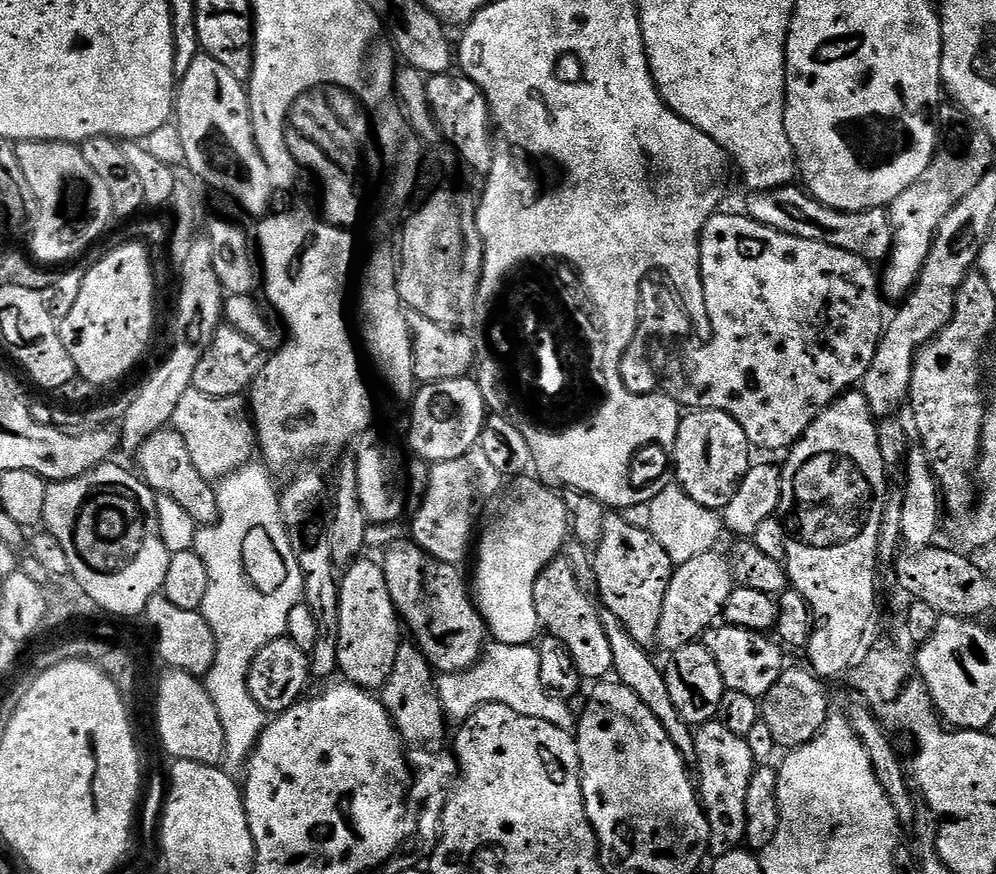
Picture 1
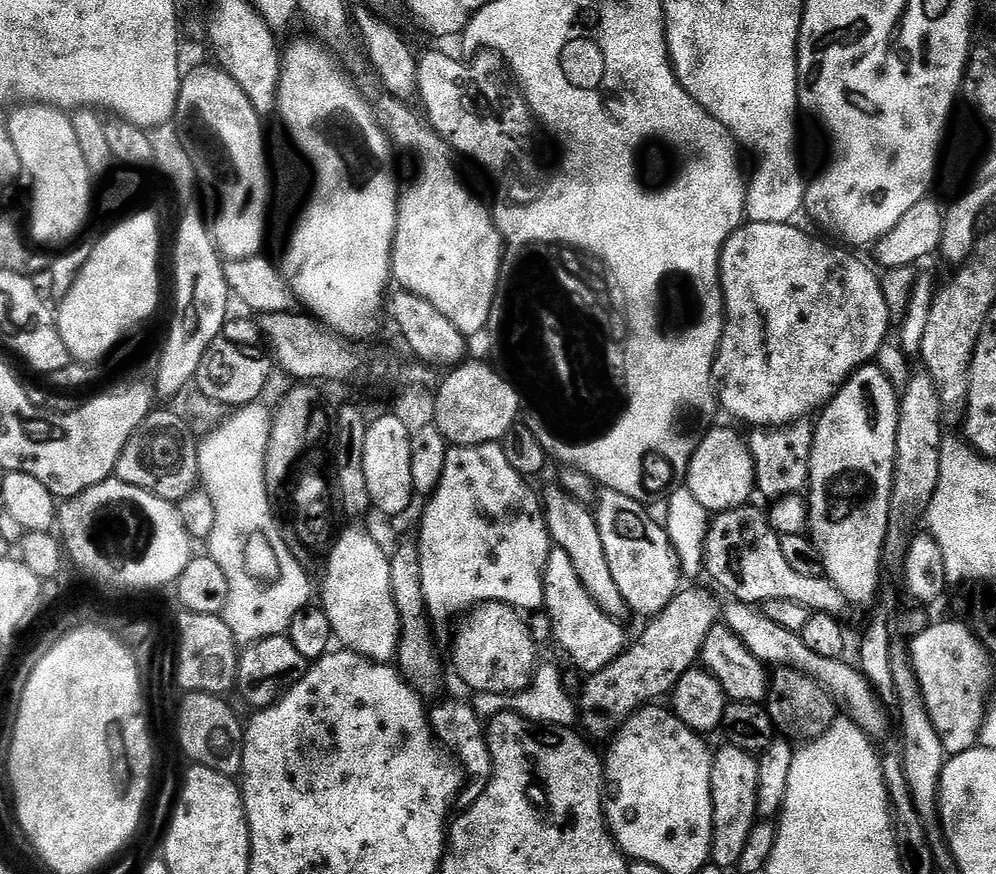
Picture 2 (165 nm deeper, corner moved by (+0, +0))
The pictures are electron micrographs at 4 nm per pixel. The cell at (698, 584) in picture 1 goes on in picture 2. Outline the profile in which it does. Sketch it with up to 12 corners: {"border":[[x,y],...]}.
{"border":[[684,590],[585,679],[578,724],[607,741],[694,668],[714,620]]}

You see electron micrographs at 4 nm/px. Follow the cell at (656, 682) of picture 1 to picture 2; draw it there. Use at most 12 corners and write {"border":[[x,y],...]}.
{"border":[[557,484],[540,492],[553,545],[564,549],[612,619],[629,606],[611,577],[593,511]]}

